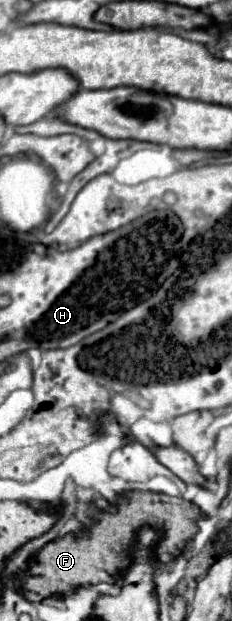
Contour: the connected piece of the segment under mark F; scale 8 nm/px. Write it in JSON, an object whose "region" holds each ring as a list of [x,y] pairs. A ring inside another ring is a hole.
{"region":[[[126,491],[116,503],[116,511],[100,511],[100,521],[96,521],[84,535],[64,535],[46,543],[34,557],[30,557],[28,569],[18,575],[18,593],[28,601],[42,601],[50,595],[66,595],[72,589],[88,583],[114,583],[120,571],[128,565],[128,547],[132,543],[134,531],[140,525],[164,527],[164,537],[158,543],[156,555],[158,563],[164,563],[178,555],[186,543],[196,535],[194,517],[198,507],[182,497],[168,497],[152,491]]]}

